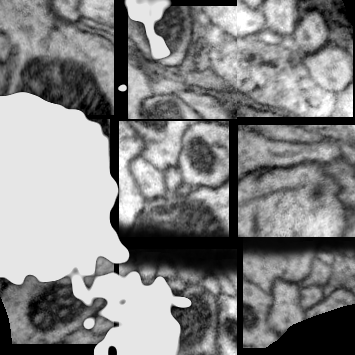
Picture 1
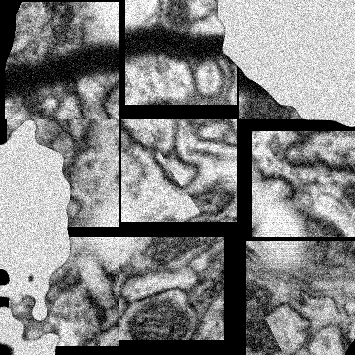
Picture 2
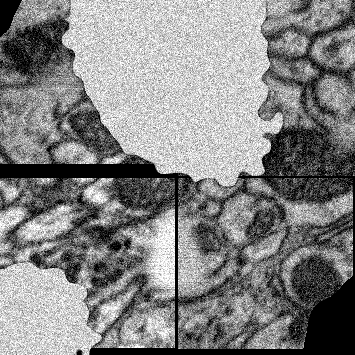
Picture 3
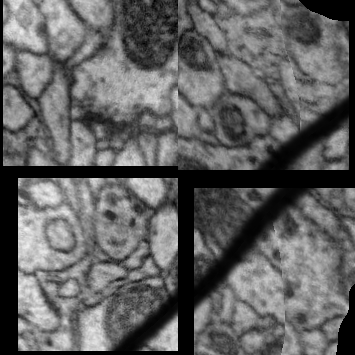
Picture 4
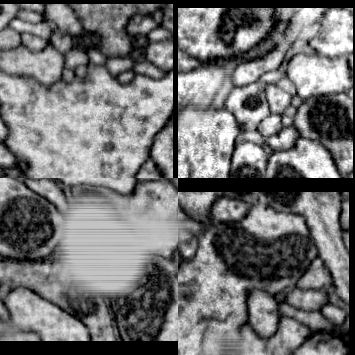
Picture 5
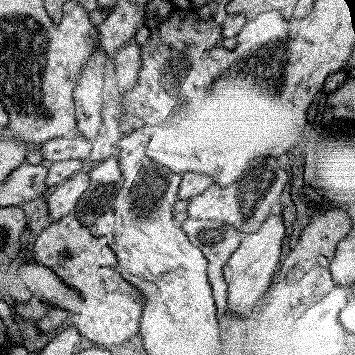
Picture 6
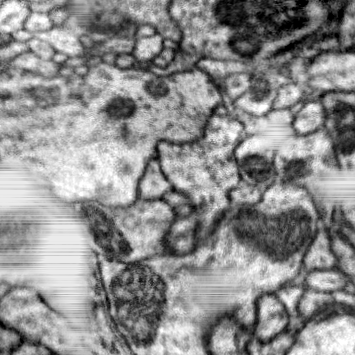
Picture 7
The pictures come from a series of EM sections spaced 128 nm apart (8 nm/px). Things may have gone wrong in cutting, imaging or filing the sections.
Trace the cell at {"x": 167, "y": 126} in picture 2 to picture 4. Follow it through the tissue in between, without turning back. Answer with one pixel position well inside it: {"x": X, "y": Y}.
{"x": 179, "y": 118}

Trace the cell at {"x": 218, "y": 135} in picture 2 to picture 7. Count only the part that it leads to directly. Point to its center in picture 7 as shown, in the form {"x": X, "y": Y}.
{"x": 182, "y": 233}

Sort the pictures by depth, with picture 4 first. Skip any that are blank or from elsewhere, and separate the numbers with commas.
4, 3, 1, 6, 7, 5, 2

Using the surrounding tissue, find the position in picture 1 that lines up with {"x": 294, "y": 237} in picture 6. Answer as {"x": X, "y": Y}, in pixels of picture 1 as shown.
{"x": 232, "y": 88}

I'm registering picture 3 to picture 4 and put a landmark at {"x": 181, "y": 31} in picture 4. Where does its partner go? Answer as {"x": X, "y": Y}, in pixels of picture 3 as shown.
{"x": 294, "y": 201}

